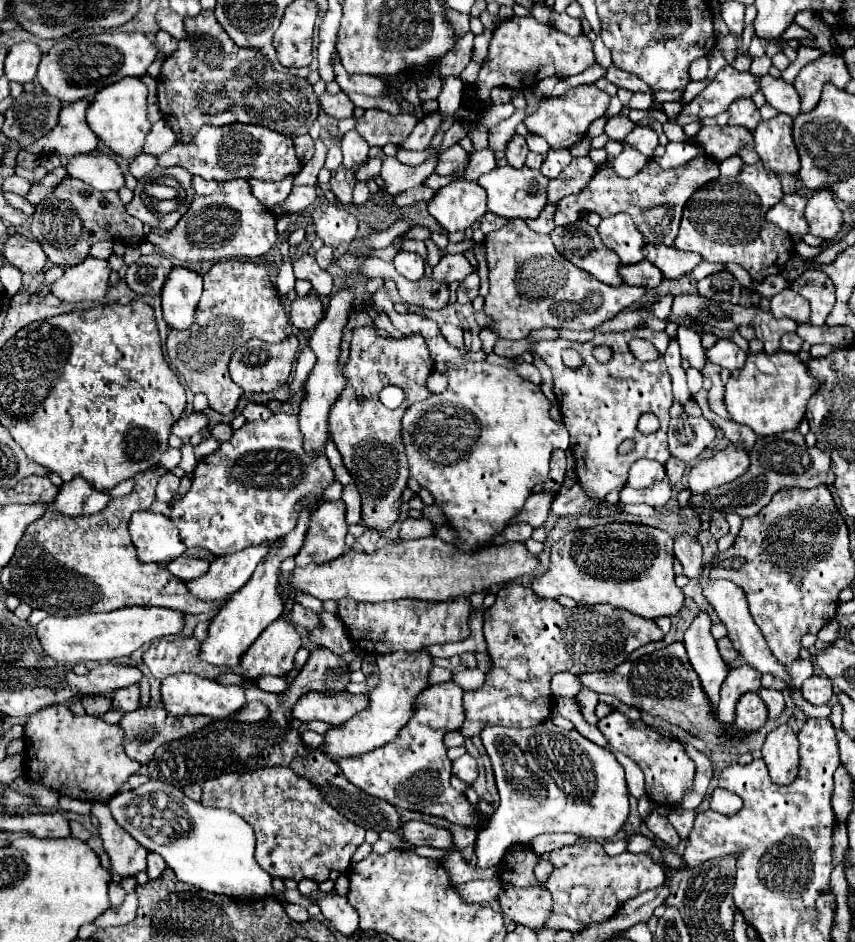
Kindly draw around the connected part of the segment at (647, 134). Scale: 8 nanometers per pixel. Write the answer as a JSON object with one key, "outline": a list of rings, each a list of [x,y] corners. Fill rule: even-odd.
{"outline":[[[635,127],[629,135],[627,135],[627,141],[637,149],[641,151],[643,155],[647,157],[653,157],[653,151],[655,147],[659,145],[659,139],[657,139],[657,133],[649,127]]]}

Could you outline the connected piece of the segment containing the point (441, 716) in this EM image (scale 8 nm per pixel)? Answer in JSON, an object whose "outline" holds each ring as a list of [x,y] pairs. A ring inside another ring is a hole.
{"outline":[[[447,681],[447,683],[437,683],[437,685],[431,685],[427,687],[425,691],[419,693],[419,699],[415,703],[415,711],[411,715],[411,719],[407,721],[407,725],[399,731],[399,735],[395,737],[395,741],[371,751],[371,753],[365,753],[361,757],[355,757],[355,759],[337,759],[337,765],[341,767],[343,775],[355,785],[359,787],[361,791],[373,795],[373,797],[379,797],[391,805],[397,805],[397,807],[403,807],[403,809],[421,809],[421,807],[415,807],[415,805],[425,805],[423,811],[429,813],[429,815],[435,815],[435,817],[443,817],[447,819],[449,823],[453,825],[475,825],[477,829],[483,827],[483,821],[477,813],[473,813],[473,807],[471,803],[467,801],[467,797],[459,791],[455,791],[449,783],[451,779],[451,761],[447,757],[447,747],[443,745],[443,737],[445,733],[449,731],[455,731],[461,727],[463,723],[463,689],[459,685],[455,685],[453,681]]]}

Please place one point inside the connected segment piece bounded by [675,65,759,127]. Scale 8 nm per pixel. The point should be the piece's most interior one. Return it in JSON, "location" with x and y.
{"location":[729,84]}

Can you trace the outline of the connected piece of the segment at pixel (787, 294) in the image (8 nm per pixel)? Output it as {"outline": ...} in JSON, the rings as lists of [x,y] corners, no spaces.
{"outline":[[[783,289],[775,297],[771,297],[771,313],[777,319],[789,317],[797,323],[805,323],[809,321],[809,301],[791,289]]]}

